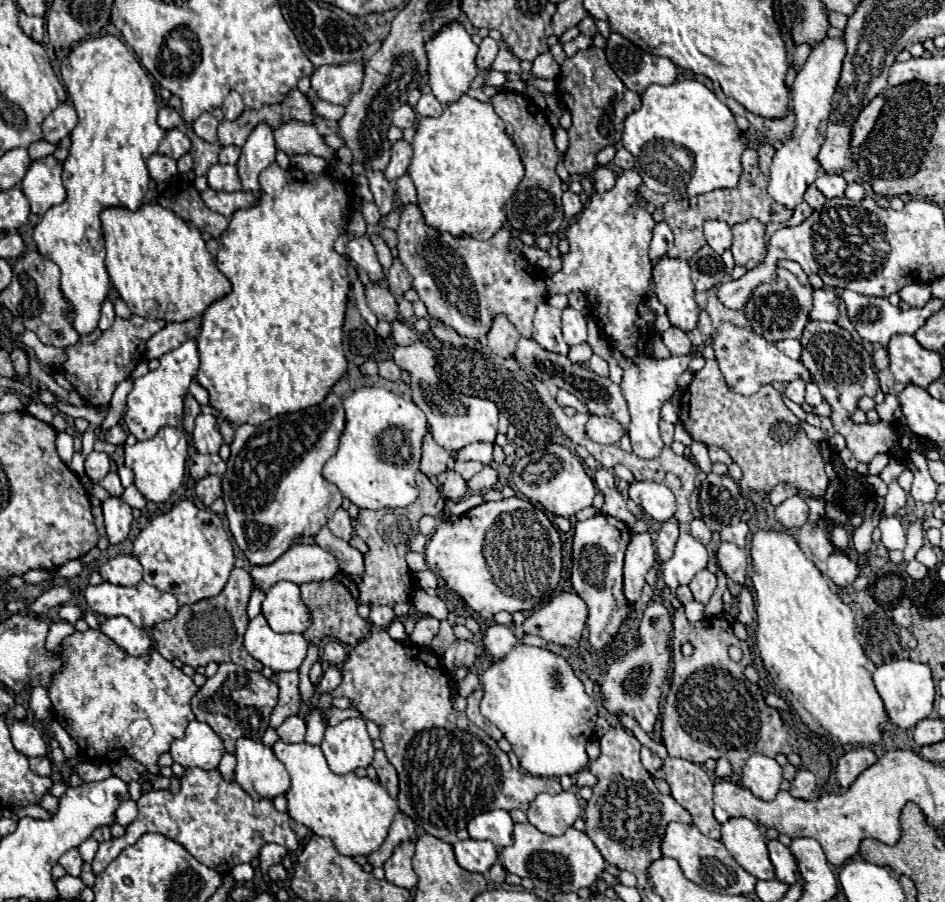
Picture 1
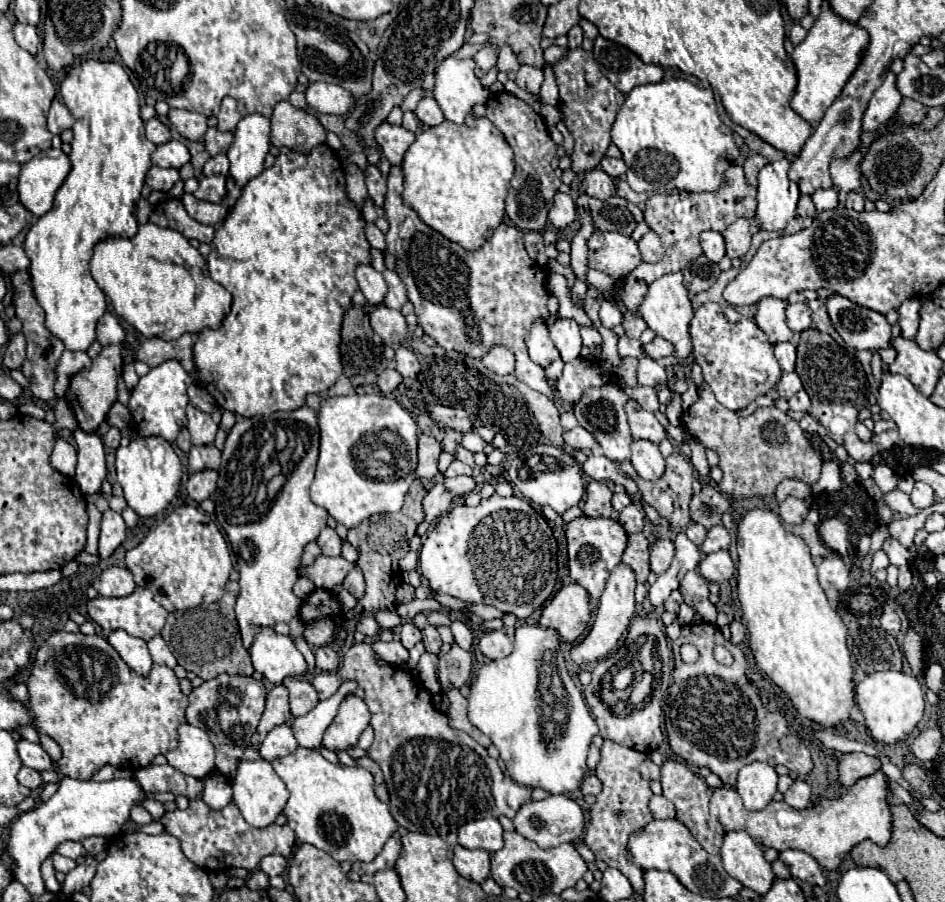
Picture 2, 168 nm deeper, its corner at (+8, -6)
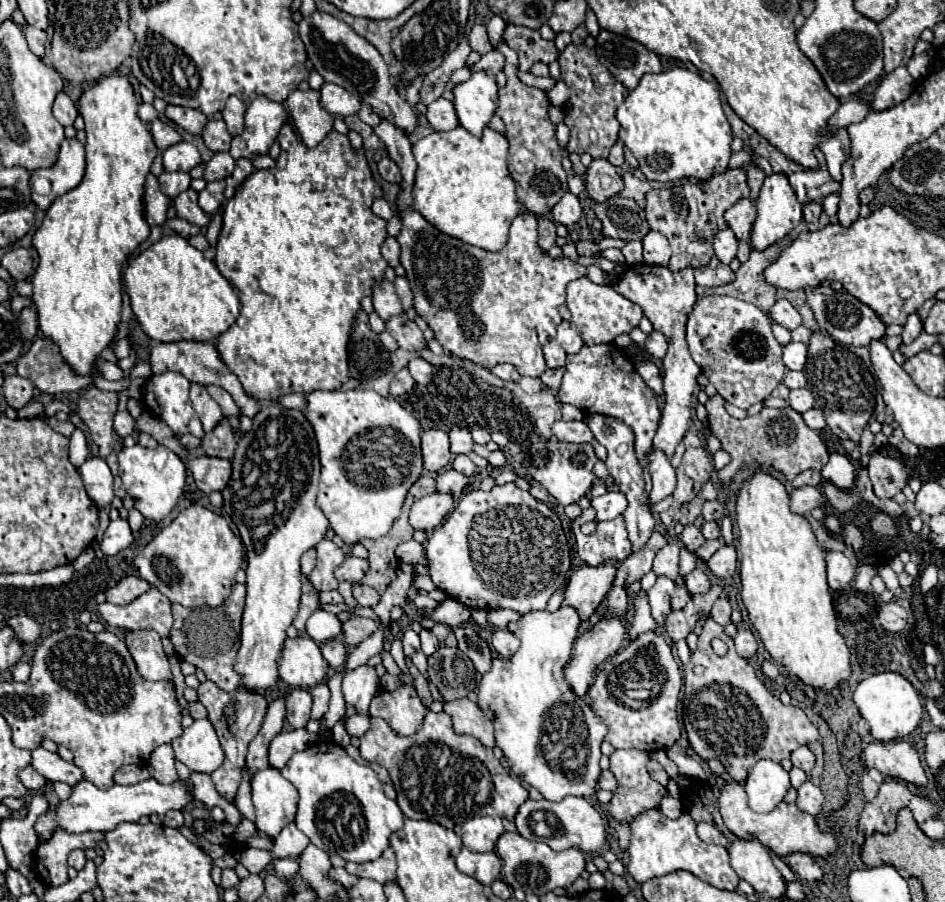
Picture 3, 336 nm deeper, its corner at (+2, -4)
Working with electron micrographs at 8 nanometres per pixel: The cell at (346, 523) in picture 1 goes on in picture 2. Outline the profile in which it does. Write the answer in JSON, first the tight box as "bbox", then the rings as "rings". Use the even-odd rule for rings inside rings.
{"bbox":[316,527,342,557],"rings":[[[326,527],[326,529],[320,533],[320,537],[316,539],[316,543],[318,543],[318,547],[322,549],[322,555],[328,555],[328,557],[338,557],[338,555],[340,555],[340,545],[342,545],[342,541],[340,541],[340,537],[336,535],[334,529]]]}

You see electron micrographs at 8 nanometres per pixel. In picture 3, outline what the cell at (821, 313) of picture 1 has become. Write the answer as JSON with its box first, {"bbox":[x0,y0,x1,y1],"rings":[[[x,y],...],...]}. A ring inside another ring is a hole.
{"bbox":[770,299,802,331],"rings":[[[778,299],[770,311],[772,321],[782,323],[784,327],[788,327],[790,331],[794,331],[796,327],[802,325],[802,315],[798,313],[798,309],[788,301],[788,299]]]}

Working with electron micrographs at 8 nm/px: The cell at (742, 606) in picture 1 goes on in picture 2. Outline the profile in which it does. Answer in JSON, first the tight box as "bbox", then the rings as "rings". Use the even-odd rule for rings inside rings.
{"bbox":[730,619,746,645],"rings":[[[736,619],[736,621],[730,623],[730,629],[732,629],[732,639],[730,639],[730,641],[732,641],[734,645],[740,645],[740,643],[744,641],[744,637],[746,637],[746,627],[742,625],[742,621]]]}

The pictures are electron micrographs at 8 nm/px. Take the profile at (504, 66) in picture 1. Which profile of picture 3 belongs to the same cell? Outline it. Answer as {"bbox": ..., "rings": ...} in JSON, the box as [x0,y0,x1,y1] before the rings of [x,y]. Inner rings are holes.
{"bbox":[506,25,558,71],"rings":[[[508,25],[506,27],[506,45],[518,53],[518,69],[520,71],[530,71],[530,67],[536,61],[542,61],[542,49],[546,49],[546,63],[550,65],[552,61],[558,59],[558,51],[554,41],[546,41],[540,37],[538,31],[532,31],[528,27],[516,27]]]}

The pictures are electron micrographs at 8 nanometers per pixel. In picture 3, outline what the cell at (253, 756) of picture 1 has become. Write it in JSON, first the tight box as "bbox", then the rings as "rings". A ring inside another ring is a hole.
{"bbox":[252,767,298,839],"rings":[[[266,767],[252,777],[252,801],[258,831],[274,839],[284,825],[294,821],[298,791],[278,769]]]}

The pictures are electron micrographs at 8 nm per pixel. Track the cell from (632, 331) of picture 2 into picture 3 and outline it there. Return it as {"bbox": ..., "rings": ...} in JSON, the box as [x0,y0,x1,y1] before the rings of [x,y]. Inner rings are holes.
{"bbox":[644,331,668,361],"rings":[[[652,331],[652,333],[648,333],[648,337],[646,337],[646,343],[644,343],[644,349],[656,359],[656,361],[660,361],[660,359],[664,359],[664,355],[666,355],[666,351],[668,351],[668,343],[666,343],[666,337],[662,335],[662,333],[658,333],[658,331]]]}

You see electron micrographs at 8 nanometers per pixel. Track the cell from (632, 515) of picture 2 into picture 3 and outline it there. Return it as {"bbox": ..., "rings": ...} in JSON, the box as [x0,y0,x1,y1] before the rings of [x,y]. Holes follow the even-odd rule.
{"bbox":[558,345,660,505],"rings":[[[584,345],[580,353],[568,355],[566,359],[566,373],[562,385],[558,389],[558,397],[562,403],[576,405],[584,413],[602,413],[624,421],[636,435],[636,455],[644,469],[646,504],[650,505],[649,493],[652,480],[646,471],[646,451],[652,447],[652,439],[656,435],[660,423],[660,409],[656,403],[654,391],[642,381],[634,363],[624,355],[624,351],[616,345]]]}

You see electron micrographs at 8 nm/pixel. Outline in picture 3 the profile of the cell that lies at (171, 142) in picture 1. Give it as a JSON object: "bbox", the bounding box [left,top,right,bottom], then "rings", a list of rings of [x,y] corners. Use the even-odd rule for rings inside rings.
{"bbox":[162,141,200,171],"rings":[[[180,141],[178,145],[172,145],[170,149],[166,149],[162,153],[162,159],[164,159],[166,171],[190,171],[200,163],[200,153],[192,143]]]}

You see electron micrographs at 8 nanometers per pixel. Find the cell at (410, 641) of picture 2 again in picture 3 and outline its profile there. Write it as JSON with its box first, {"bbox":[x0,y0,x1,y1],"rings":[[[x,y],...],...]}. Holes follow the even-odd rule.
{"bbox":[402,629,420,657],"rings":[[[406,629],[402,635],[402,643],[404,643],[404,655],[412,657],[416,651],[420,651],[420,637],[414,629]]]}

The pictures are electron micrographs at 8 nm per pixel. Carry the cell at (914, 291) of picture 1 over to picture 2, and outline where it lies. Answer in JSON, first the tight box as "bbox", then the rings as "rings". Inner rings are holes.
{"bbox":[898,299,920,339],"rings":[[[906,299],[898,313],[900,313],[900,329],[902,329],[902,337],[904,339],[914,339],[916,331],[918,331],[918,323],[920,323],[920,301],[918,299]]]}

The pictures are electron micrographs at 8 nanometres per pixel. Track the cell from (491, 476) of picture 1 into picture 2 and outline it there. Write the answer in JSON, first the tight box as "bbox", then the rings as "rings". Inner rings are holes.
{"bbox":[444,475,476,497],"rings":[[[462,475],[462,477],[452,477],[452,479],[444,479],[444,487],[454,495],[454,497],[462,497],[462,495],[468,495],[474,487],[476,487],[476,483],[474,483],[474,479],[472,477],[466,477],[466,475]]]}

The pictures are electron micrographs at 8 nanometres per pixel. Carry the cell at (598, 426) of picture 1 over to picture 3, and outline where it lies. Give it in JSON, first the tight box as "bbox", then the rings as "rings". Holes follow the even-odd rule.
{"bbox":[552,421,594,443],"rings":[[[556,421],[552,425],[552,433],[558,437],[558,441],[568,441],[568,443],[594,441],[594,435],[590,433],[590,427],[584,421]]]}

